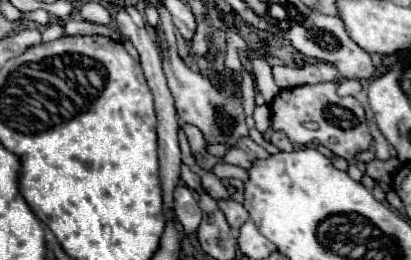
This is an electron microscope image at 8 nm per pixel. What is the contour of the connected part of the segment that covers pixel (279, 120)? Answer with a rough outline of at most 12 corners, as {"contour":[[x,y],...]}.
{"contour":[[338,82],[280,90],[272,128],[350,164],[368,150],[366,112]]}

